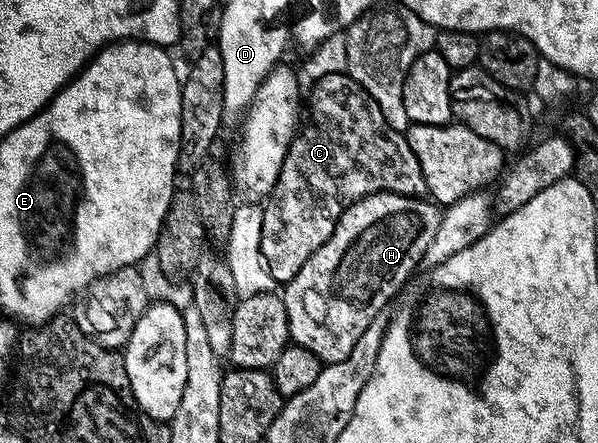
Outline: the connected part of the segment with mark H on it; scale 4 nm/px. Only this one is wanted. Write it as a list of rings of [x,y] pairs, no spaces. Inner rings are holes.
[[[369,193],[359,199],[337,220],[335,231],[283,290],[289,340],[294,346],[313,352],[325,365],[339,363],[351,355],[351,347],[359,343],[359,335],[371,327],[374,319],[386,312],[385,304],[405,285],[405,280],[419,269],[423,255],[435,239],[435,231],[443,216],[432,200],[404,197],[398,193]]]

